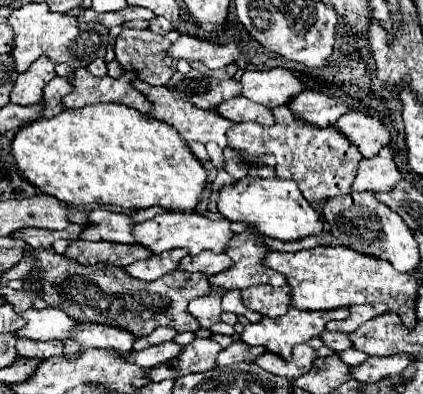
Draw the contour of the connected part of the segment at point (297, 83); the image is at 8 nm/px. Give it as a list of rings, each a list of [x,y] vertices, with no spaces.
[[[273,68],[265,72],[245,70],[241,76],[241,96],[267,108],[277,108],[289,102],[293,94],[305,90],[303,82],[285,68]]]

